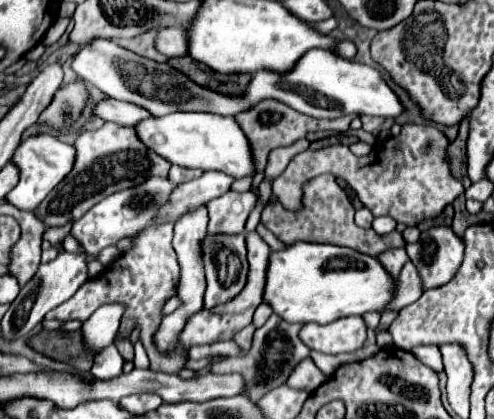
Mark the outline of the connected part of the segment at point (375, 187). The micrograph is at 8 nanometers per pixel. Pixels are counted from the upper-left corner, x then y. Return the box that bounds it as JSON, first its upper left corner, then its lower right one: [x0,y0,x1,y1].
[273,124,463,226]

